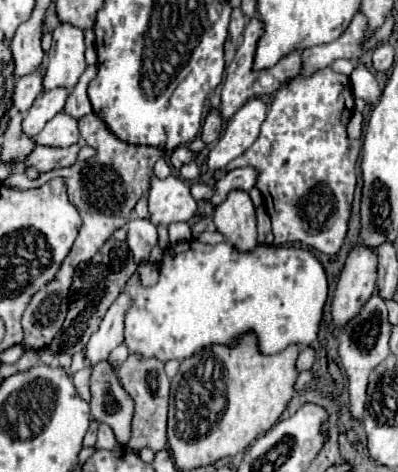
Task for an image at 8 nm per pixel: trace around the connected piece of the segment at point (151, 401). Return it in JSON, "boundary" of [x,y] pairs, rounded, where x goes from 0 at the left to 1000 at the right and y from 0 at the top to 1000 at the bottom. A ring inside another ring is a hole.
{"boundary":[[[324,754],[319,767],[299,780],[299,809],[339,856],[334,894],[329,894],[329,928],[314,941],[324,953],[349,958],[354,949],[379,949],[399,958],[420,945],[420,852],[425,852],[425,801],[399,763],[344,763],[344,754]]]}

